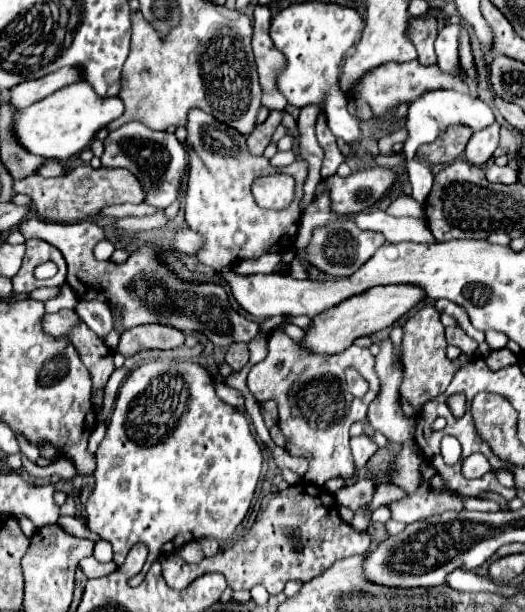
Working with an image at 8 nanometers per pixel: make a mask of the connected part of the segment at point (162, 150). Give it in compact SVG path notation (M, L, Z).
M132 121L110 131L108 137L104 139L104 153L100 157L104 167L124 167L132 171L146 189L144 201L158 207L158 211L166 209L172 201L176 201L178 187L186 175L188 153L174 133L152 131L146 125L140 125L140 121Z

